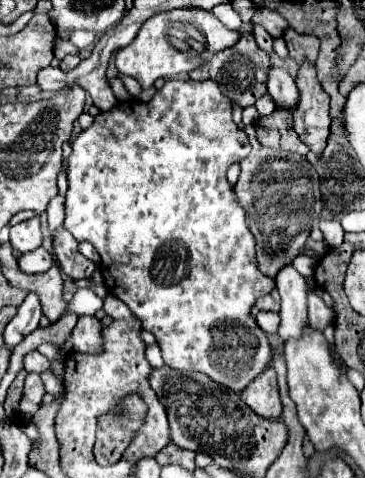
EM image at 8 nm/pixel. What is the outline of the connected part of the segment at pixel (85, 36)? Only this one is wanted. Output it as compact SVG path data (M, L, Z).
M73 31L71 33L71 41L79 47L79 49L85 49L87 45L91 45L93 41L95 41L95 37L97 37L97 33L93 33L93 31Z

